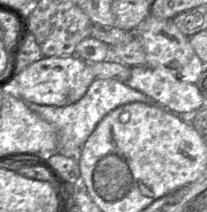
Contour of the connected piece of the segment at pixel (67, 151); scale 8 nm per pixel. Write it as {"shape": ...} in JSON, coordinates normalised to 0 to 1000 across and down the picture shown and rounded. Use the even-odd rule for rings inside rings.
{"shape":[[[459,373],[411,448],[372,481],[329,500],[242,500],[130,486],[140,509],[275,618],[275,722],[319,741],[377,741],[425,646],[459,613],[473,580],[541,519],[638,481],[691,481],[729,500],[773,500],[729,458],[671,434],[609,392],[546,373]]]}

